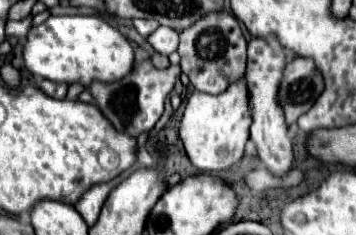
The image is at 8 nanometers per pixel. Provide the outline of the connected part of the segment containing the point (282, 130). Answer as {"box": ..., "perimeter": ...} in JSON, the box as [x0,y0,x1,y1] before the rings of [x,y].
{"box":[246,36,294,178],"perimeter":[[[274,36],[268,38],[254,38],[248,44],[248,68],[246,68],[246,84],[250,90],[250,108],[252,108],[252,126],[250,126],[250,140],[256,144],[256,152],[260,162],[268,168],[268,172],[276,178],[286,176],[294,166],[294,150],[288,138],[288,128],[282,116],[282,108],[278,104],[278,86],[282,78],[286,58],[284,48],[278,44]]]}

